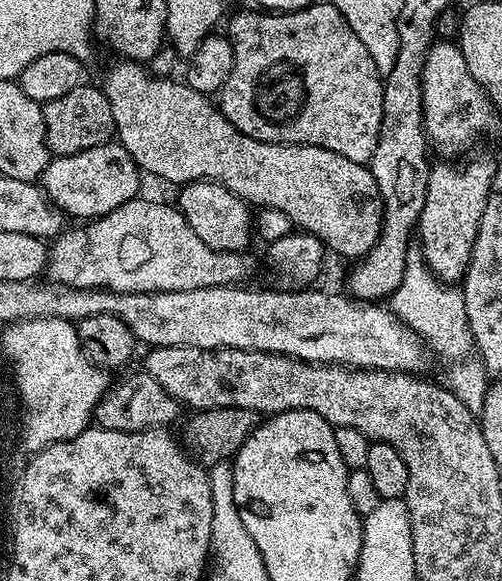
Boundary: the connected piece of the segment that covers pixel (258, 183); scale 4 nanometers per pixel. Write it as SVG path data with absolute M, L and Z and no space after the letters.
M126 59L116 62L108 71L107 78L101 81L101 88L113 111L118 144L129 151L144 174L156 173L174 187L182 187L191 181L215 181L236 193L248 206L285 211L292 226L311 233L339 257L358 259L375 246L383 230L383 200L367 165L353 163L353 159L345 159L345 155L337 155L337 151L329 151L325 147L274 145L253 139L237 131L208 94L193 91L193 87L182 80L152 77L140 62Z

